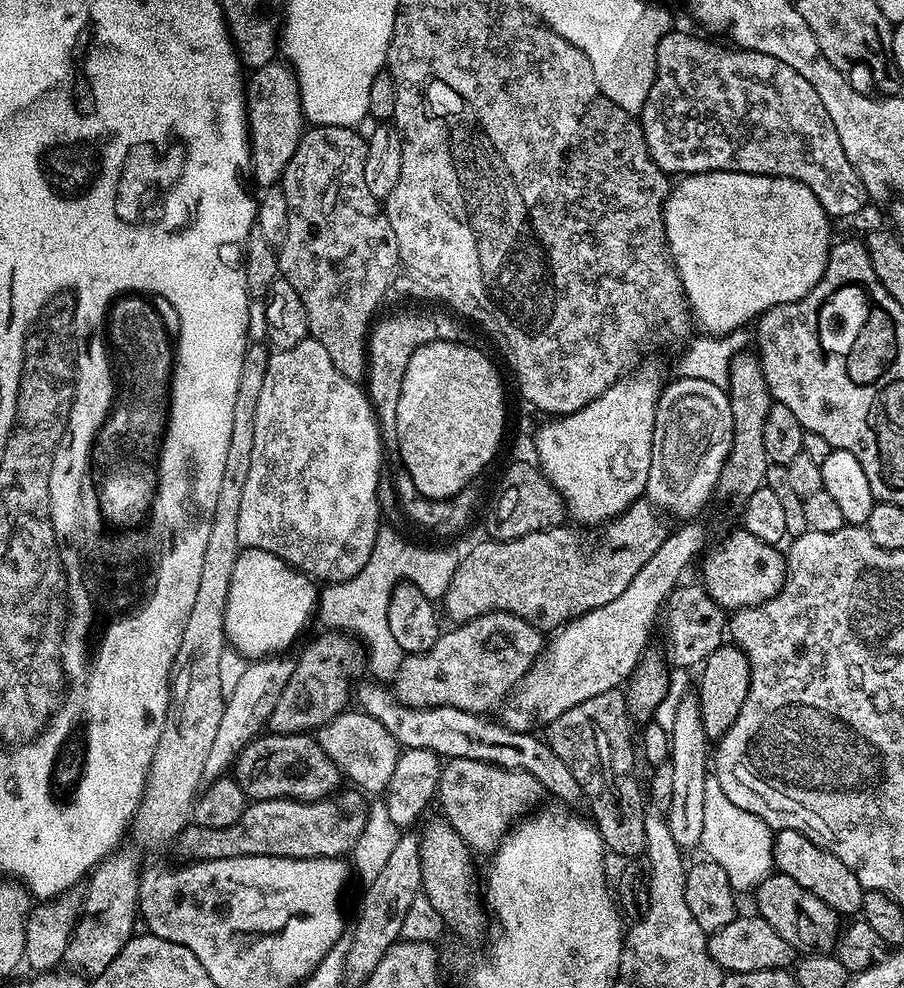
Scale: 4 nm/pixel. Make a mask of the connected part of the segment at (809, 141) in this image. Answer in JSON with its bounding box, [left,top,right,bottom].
[638,30,870,218]

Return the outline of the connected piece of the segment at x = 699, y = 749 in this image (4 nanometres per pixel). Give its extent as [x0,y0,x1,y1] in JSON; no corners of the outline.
[666,695,710,850]

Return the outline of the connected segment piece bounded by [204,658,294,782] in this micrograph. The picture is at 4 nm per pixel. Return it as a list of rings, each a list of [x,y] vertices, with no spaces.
[[[262,658],[247,665],[242,678],[235,683],[235,689],[225,699],[222,719],[214,742],[210,745],[210,755],[206,757],[204,780],[211,782],[223,777],[228,767],[237,763],[240,752],[265,731],[268,719],[274,714],[274,706],[278,706],[278,698],[282,698],[282,690],[286,690],[286,682],[290,682],[293,661],[288,658]]]

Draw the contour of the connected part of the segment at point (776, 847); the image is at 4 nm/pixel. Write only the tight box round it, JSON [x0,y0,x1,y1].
[772,828,866,918]

